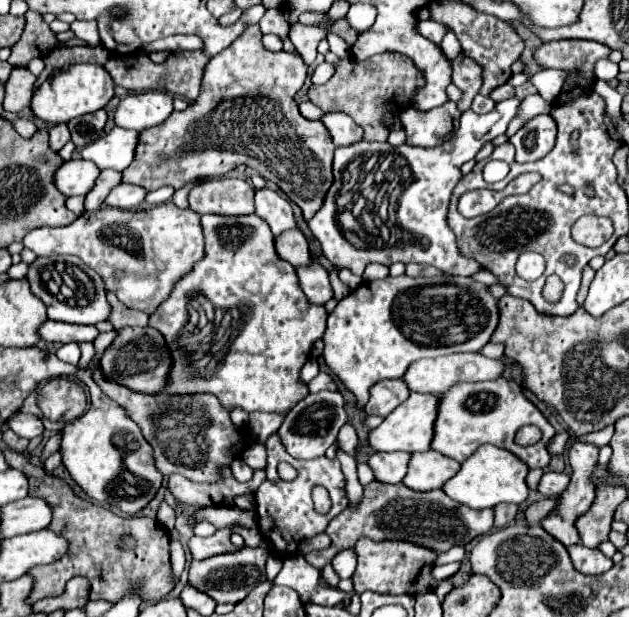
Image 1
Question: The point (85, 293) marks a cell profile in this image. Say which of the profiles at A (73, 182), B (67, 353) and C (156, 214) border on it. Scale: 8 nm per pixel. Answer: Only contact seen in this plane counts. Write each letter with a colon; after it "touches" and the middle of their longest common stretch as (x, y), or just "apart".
A: apart
B: apart
C: touches (83, 261)

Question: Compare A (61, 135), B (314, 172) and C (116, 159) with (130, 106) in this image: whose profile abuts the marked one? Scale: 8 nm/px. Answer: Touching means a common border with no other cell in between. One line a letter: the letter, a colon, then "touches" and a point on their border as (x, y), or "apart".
A: apart
B: touches (157, 124)
C: touches (127, 128)

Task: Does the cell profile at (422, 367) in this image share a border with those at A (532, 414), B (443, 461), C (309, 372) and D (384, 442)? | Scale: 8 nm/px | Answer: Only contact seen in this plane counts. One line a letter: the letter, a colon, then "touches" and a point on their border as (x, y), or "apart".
A: touches (470, 381)
B: apart
C: apart
D: touches (424, 393)

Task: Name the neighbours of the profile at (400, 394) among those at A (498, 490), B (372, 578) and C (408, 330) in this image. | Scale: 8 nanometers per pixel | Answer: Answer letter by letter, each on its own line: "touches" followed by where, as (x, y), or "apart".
A: apart
B: apart
C: touches (373, 386)

